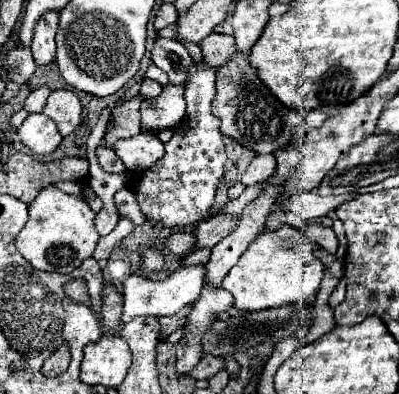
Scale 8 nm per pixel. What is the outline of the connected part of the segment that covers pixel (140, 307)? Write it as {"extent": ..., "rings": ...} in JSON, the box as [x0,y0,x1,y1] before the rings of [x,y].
{"extent":[107,264,207,334],"rings":[[[197,264],[197,266],[179,266],[175,272],[171,272],[167,278],[163,280],[149,280],[143,276],[129,276],[123,284],[123,312],[121,312],[121,320],[113,330],[107,330],[107,334],[119,334],[123,330],[123,326],[127,322],[131,322],[137,316],[171,316],[177,314],[181,308],[185,308],[187,304],[193,304],[199,298],[201,286],[205,282],[205,266],[207,264]]]}

